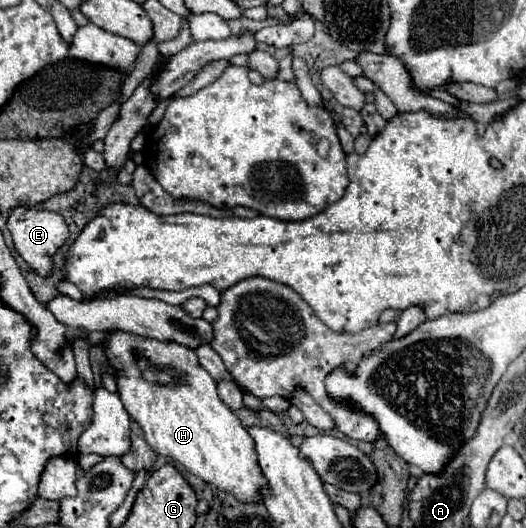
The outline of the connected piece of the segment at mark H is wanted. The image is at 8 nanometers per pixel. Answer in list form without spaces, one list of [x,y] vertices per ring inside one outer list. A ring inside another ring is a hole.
[[[109,334],[105,356],[117,372],[117,394],[129,416],[143,428],[147,444],[161,456],[181,462],[191,474],[233,494],[241,502],[259,502],[259,488],[265,486],[253,440],[241,426],[239,418],[221,402],[215,380],[199,364],[193,350],[177,346],[177,342],[153,342],[153,338],[137,338],[137,334]],[[137,354],[145,354],[153,366],[173,366],[177,382],[173,386],[153,386],[141,378]]]

